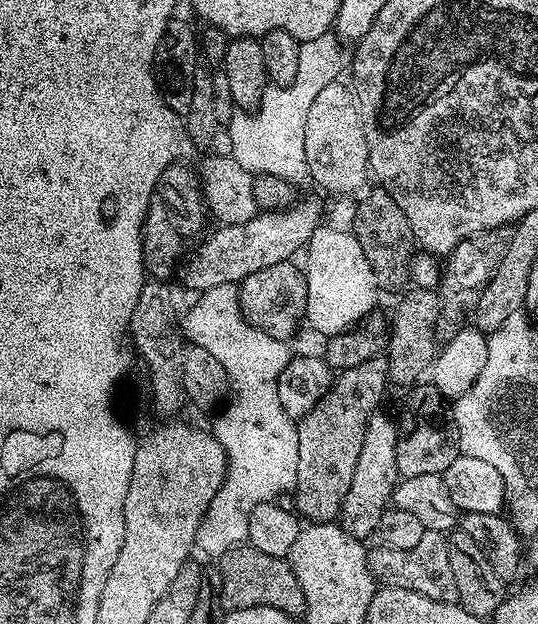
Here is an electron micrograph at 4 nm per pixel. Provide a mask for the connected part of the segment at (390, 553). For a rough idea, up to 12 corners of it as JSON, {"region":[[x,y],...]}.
{"region":[[426,530],[419,546],[368,549],[382,585],[457,603],[449,542]]}

